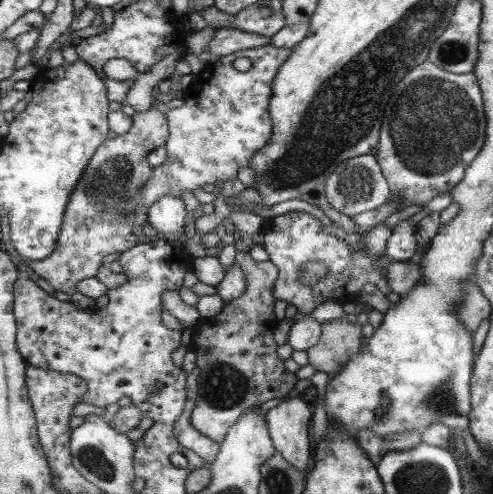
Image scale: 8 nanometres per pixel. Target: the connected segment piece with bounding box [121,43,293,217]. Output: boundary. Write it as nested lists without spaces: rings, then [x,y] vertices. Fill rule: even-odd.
[[[268,45],[254,47],[252,49],[238,50],[221,56],[218,61],[208,62],[192,82],[190,87],[184,89],[184,104],[167,112],[169,119],[169,138],[164,147],[168,151],[166,162],[160,166],[153,167],[153,175],[146,180],[138,197],[121,205],[123,217],[130,211],[148,210],[156,204],[162,196],[176,196],[181,198],[182,191],[194,191],[204,184],[222,184],[228,179],[238,176],[239,168],[250,167],[254,155],[258,154],[266,143],[274,136],[274,122],[271,115],[270,102],[273,98],[273,82],[277,78],[278,71],[286,59],[293,54],[293,49],[275,47]],[[236,58],[248,58],[252,66],[248,71],[238,71],[232,63]]]

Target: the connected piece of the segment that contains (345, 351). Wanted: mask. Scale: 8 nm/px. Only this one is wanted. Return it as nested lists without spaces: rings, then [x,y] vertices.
[[[337,317],[324,322],[324,324],[321,324],[319,342],[306,350],[308,363],[312,364],[318,371],[339,373],[342,371],[342,367],[346,367],[346,363],[358,354],[363,339],[361,328],[361,325],[351,324],[346,317]]]

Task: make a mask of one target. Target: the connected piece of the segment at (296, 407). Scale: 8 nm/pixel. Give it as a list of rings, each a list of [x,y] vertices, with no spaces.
[[[299,395],[279,403],[267,412],[269,432],[276,450],[300,473],[306,470],[310,460],[310,407]]]

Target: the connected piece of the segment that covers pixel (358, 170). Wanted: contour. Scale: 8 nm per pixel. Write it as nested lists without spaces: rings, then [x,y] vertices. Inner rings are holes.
[[[370,153],[354,156],[353,159],[341,162],[340,168],[333,171],[326,179],[325,192],[330,206],[350,218],[375,210],[391,199],[388,181],[382,174],[377,158]]]

